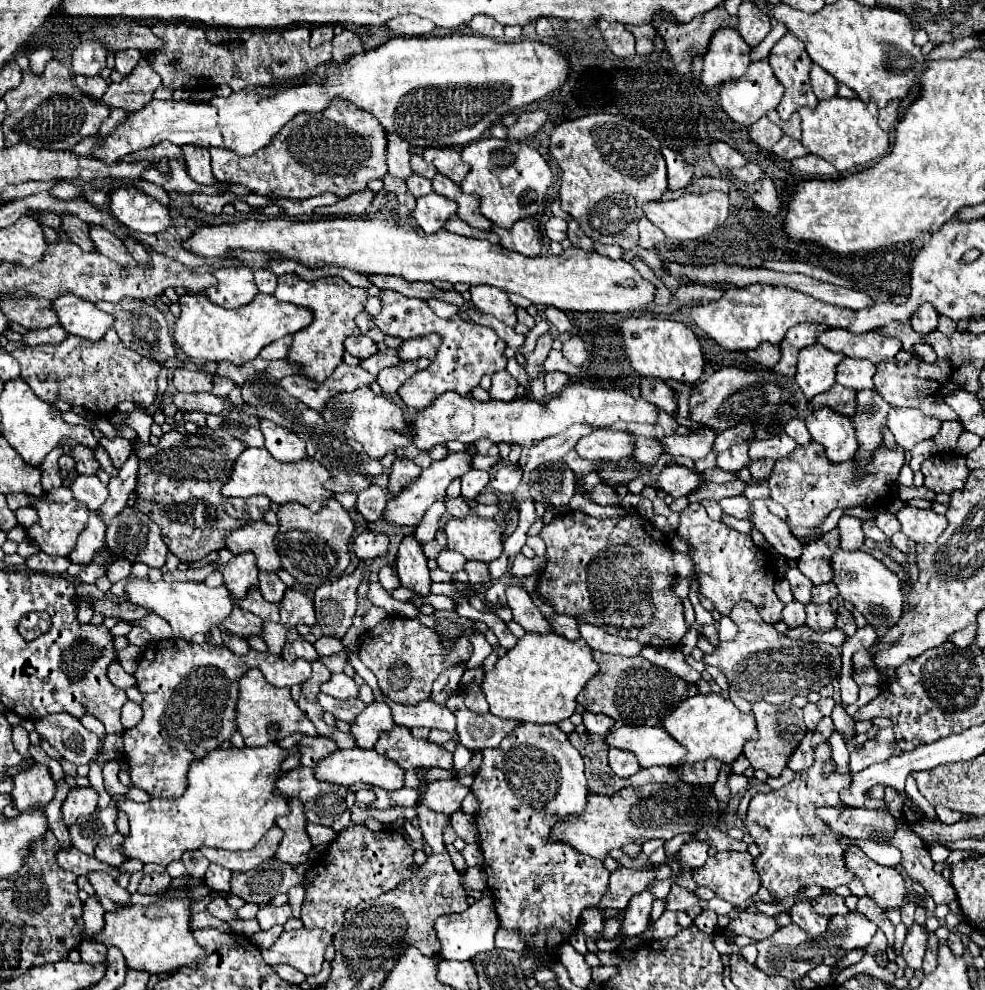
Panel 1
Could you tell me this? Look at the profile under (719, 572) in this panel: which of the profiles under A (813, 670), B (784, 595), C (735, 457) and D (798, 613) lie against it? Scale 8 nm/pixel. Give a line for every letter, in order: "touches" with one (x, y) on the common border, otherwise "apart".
A: touches (754, 607)
B: touches (776, 593)
C: apart
D: touches (780, 612)

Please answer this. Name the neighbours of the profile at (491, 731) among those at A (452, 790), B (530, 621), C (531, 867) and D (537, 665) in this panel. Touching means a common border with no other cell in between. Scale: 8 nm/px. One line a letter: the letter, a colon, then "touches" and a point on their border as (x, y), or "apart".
A: apart
B: apart
C: touches (502, 739)
D: touches (503, 718)

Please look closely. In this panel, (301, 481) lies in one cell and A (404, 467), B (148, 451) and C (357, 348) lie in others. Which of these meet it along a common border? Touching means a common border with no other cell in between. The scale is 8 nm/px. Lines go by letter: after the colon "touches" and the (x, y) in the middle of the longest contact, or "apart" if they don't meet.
A: apart
B: touches (240, 496)
C: apart

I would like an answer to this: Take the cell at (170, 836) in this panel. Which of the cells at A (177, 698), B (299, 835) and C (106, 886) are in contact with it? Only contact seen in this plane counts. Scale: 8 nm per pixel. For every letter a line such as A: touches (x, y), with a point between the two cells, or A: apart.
A: touches (186, 777)
B: touches (283, 815)
C: apart

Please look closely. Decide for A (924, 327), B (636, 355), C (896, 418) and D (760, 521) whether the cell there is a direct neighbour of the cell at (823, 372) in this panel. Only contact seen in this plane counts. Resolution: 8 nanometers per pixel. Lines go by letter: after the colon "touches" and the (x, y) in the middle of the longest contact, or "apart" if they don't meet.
A: apart
B: apart
C: apart
D: apart

